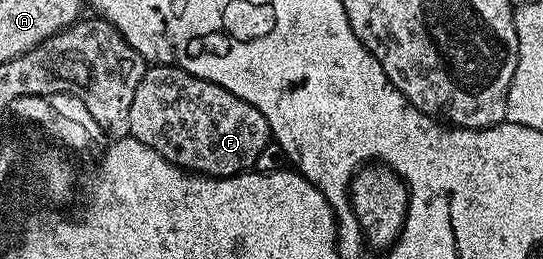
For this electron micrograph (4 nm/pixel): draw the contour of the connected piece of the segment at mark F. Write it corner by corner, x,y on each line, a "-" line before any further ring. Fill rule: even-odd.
156,64
146,69
143,80
139,80
139,88
135,88
135,100
131,100
129,113
128,137
147,144
147,148
155,148
159,156
163,156
180,170
205,174
209,178
230,178
252,171
255,160
259,160
259,152
263,152
263,148
271,140
263,112
247,104
247,100
227,92
227,88
219,88
219,84
211,84
211,80
191,76
177,66

